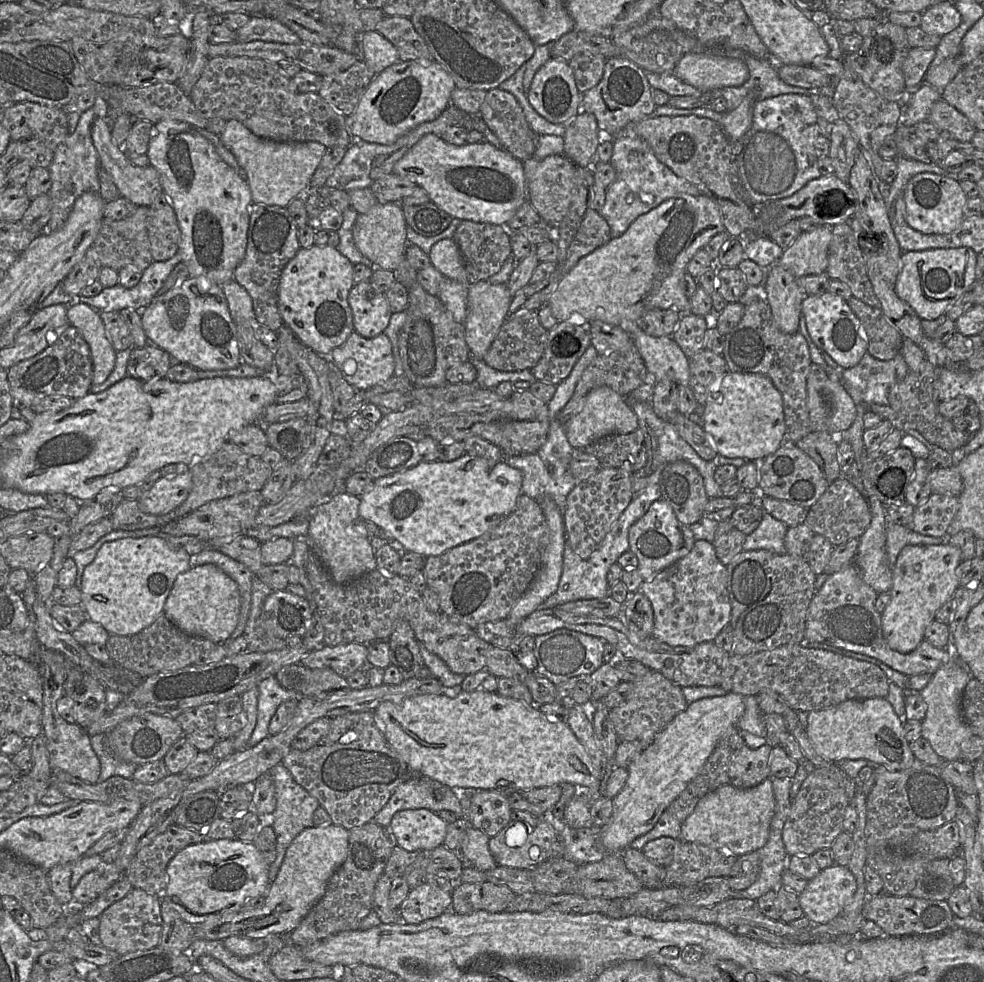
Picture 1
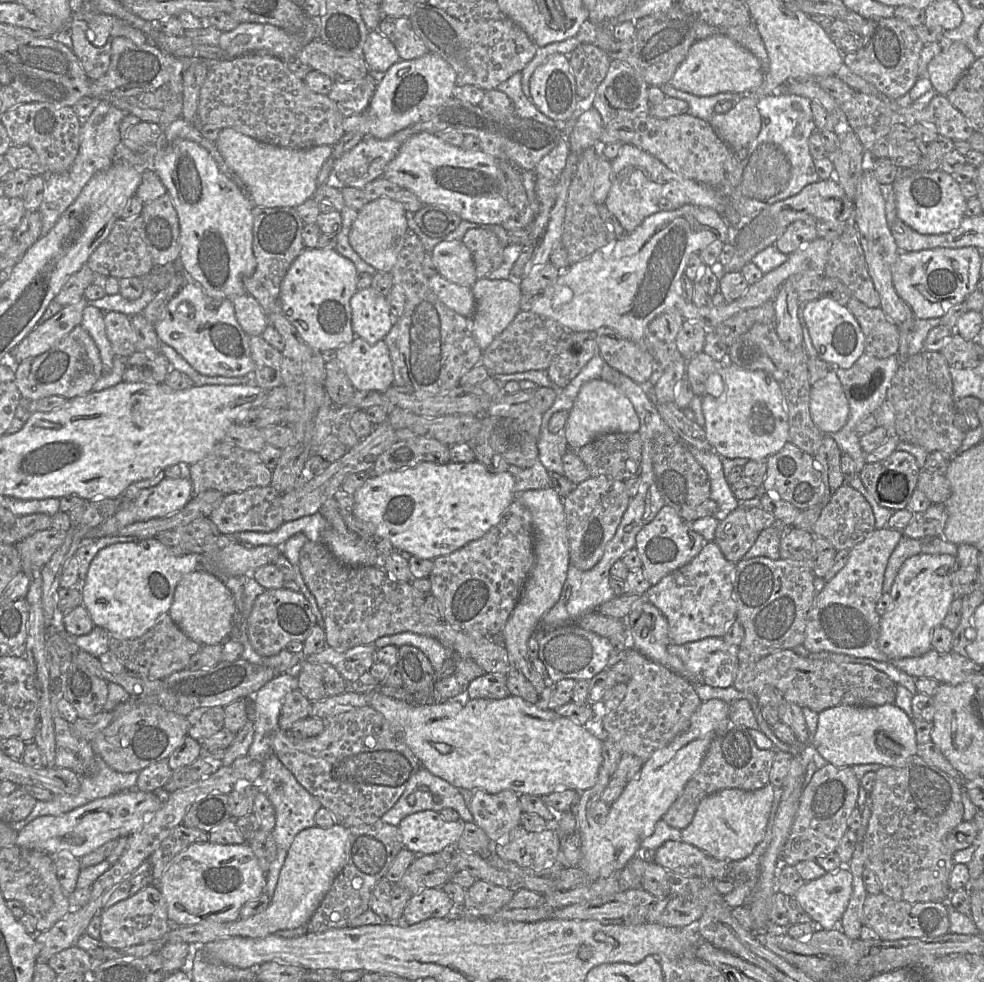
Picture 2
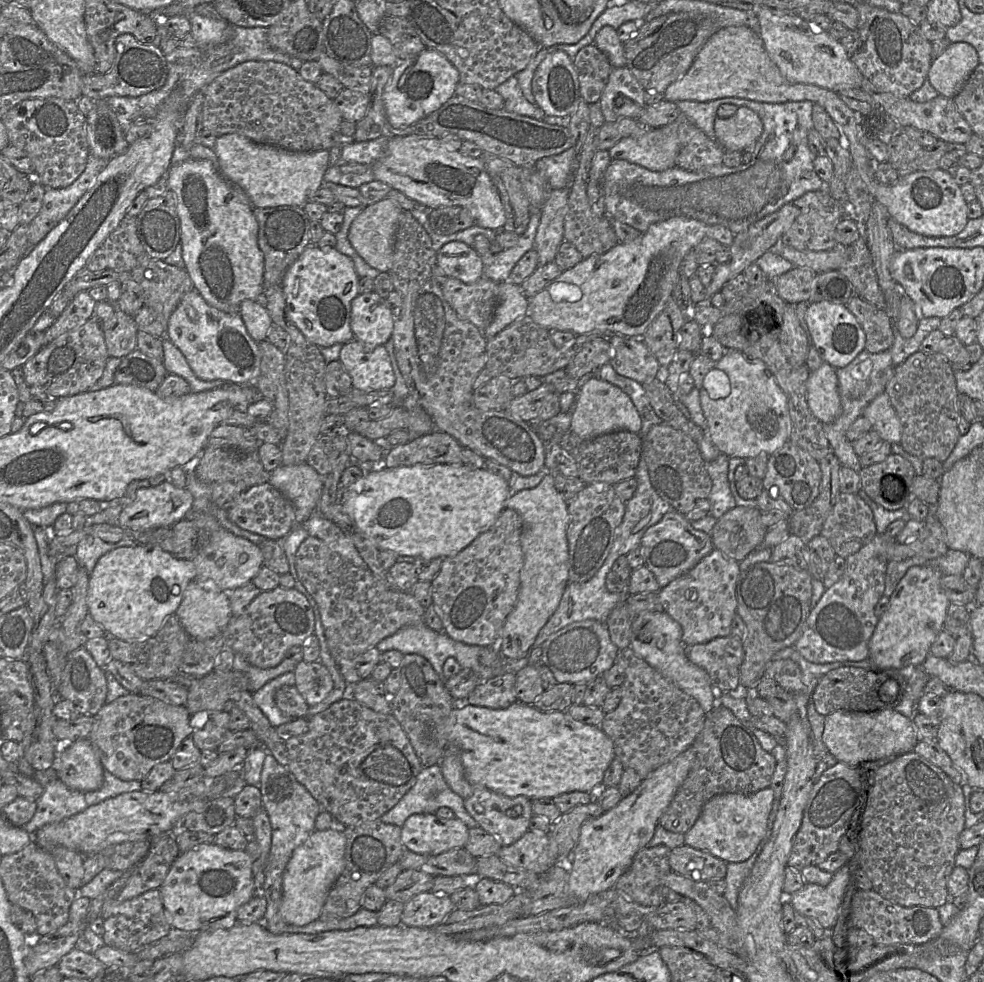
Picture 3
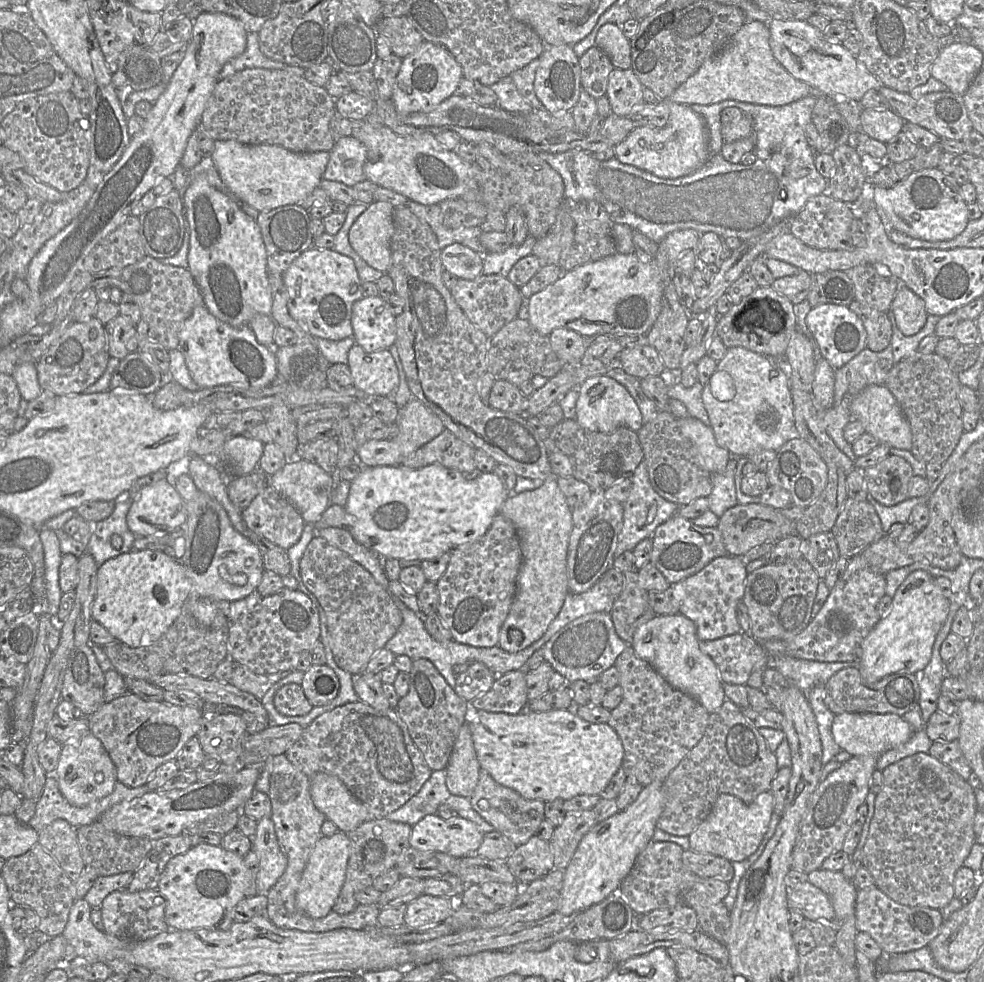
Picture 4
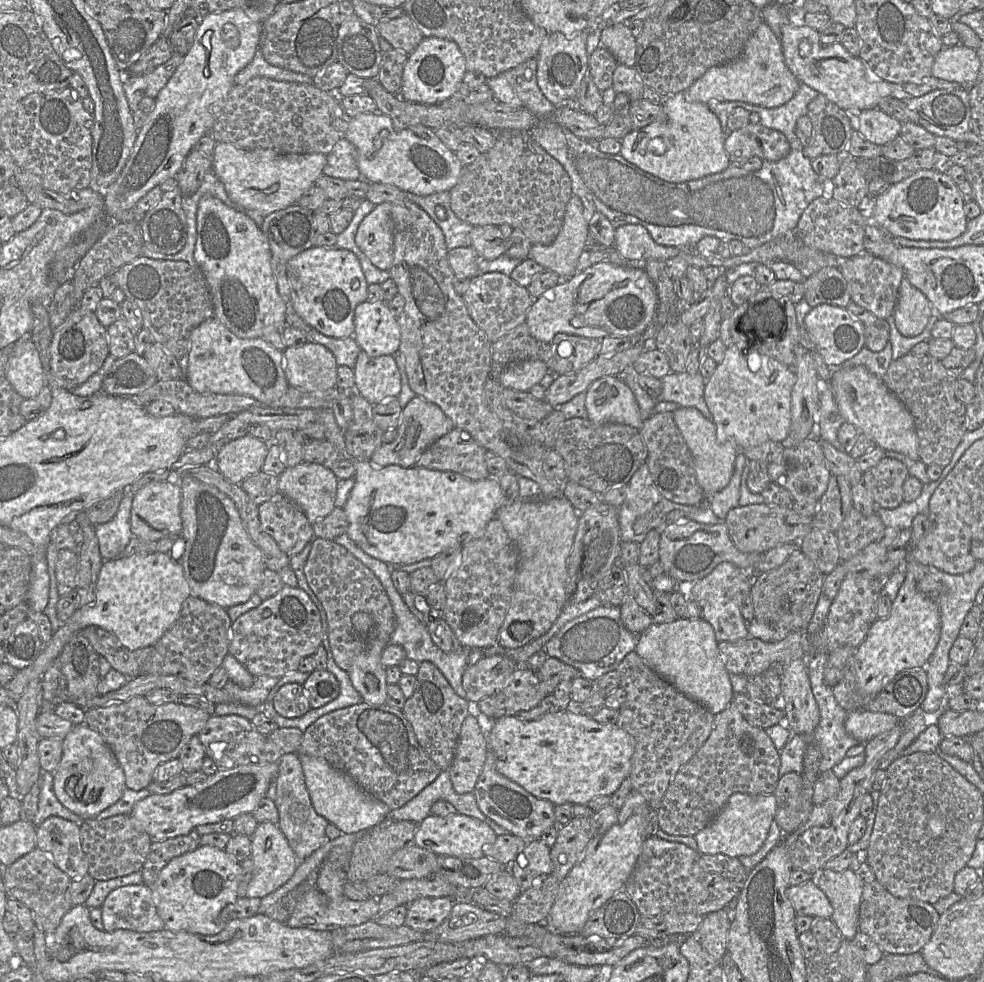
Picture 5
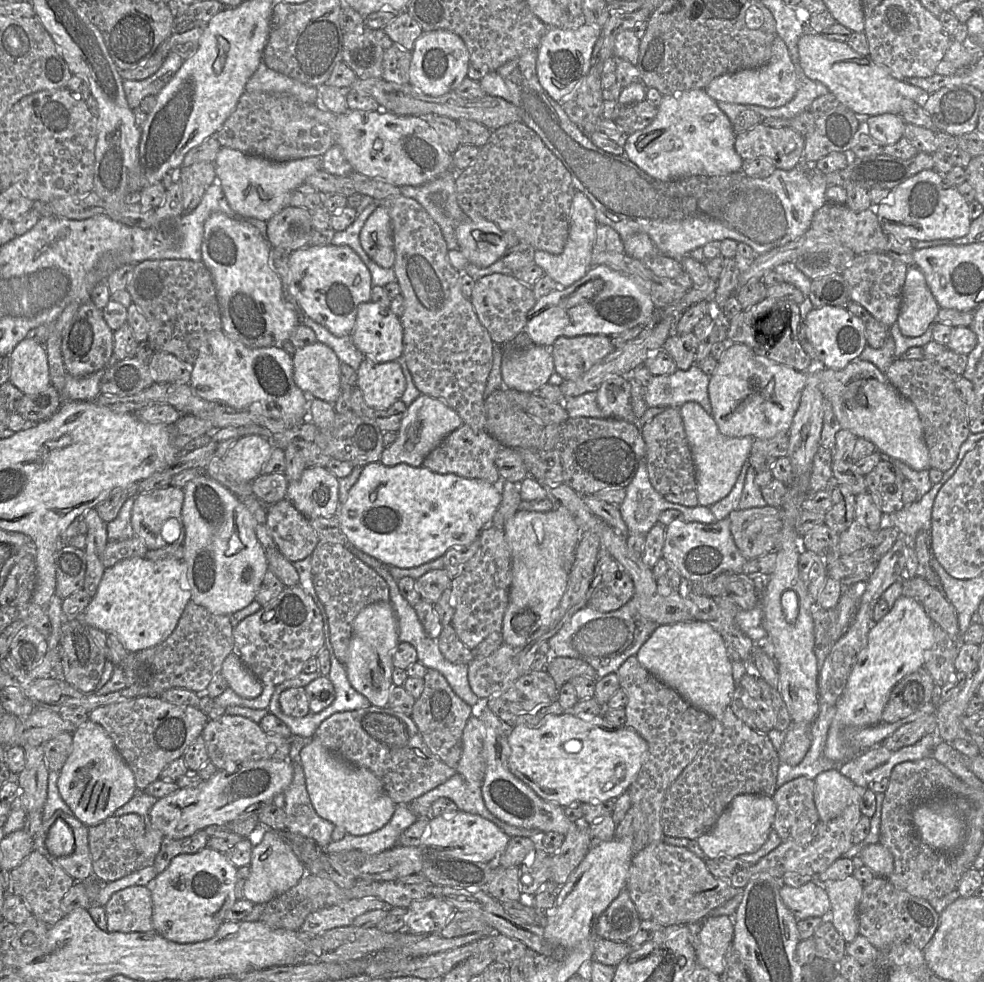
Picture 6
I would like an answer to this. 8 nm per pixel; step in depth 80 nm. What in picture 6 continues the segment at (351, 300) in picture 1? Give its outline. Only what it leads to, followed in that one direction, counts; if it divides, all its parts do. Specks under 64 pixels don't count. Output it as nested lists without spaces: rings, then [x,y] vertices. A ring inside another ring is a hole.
[[[377,302],[359,304],[351,338],[358,350],[373,362],[396,361],[403,354],[400,317]]]

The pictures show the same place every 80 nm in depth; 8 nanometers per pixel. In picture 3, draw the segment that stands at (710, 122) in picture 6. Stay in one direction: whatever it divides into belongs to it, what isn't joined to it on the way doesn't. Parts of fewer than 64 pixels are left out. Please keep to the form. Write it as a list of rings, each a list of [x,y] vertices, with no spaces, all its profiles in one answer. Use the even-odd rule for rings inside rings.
[[[683,117],[641,136],[622,138],[608,150],[611,160],[623,159],[651,171],[675,167],[679,151],[678,126]]]

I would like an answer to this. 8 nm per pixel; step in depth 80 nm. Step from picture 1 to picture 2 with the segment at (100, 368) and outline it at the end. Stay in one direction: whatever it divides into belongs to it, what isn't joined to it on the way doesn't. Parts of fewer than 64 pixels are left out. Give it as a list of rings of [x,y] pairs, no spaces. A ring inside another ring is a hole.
[[[87,305],[83,310],[81,324],[94,340],[102,362],[102,374],[108,374],[113,367],[115,354],[106,334],[104,312],[95,306]]]

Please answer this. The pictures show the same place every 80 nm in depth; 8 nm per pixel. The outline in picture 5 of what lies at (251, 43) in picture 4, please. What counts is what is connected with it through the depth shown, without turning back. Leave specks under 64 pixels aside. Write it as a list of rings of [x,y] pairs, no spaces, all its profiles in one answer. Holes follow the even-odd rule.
[[[258,47],[252,61],[234,77],[234,84],[243,85],[255,77],[265,77],[278,81],[311,84],[312,78],[306,74],[294,72],[269,64]]]

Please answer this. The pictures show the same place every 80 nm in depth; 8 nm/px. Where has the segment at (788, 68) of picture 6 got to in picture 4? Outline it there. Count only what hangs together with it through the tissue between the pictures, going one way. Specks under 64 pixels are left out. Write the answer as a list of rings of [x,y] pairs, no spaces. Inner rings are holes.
[[[746,21],[725,47],[705,61],[682,83],[668,100],[684,105],[715,104],[724,100],[783,106],[806,96],[825,97],[817,88],[794,78],[774,57],[770,47],[770,31],[761,21]]]

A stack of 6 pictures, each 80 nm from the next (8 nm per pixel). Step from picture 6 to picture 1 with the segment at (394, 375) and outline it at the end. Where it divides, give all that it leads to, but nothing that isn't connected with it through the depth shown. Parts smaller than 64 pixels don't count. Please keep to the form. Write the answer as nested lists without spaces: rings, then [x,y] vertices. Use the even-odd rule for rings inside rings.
[[[353,331],[344,344],[332,350],[332,356],[344,379],[355,390],[367,390],[394,376],[392,345],[385,333],[364,338]],[[348,359],[356,363],[356,371],[352,375],[344,371],[344,363]]]

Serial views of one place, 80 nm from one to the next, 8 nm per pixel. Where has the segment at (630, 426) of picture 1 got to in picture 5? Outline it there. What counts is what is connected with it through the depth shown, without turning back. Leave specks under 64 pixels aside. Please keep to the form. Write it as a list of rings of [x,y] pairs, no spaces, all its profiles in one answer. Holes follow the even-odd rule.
[[[618,376],[594,381],[586,391],[587,419],[595,423],[616,423],[640,429],[644,420],[631,389]]]

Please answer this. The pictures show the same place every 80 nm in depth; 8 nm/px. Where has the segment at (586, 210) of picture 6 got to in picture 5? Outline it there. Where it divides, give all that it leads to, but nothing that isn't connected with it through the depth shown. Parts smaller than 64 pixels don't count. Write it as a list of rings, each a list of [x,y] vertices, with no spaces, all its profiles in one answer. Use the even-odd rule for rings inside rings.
[[[572,195],[567,203],[562,226],[553,243],[532,244],[529,258],[557,273],[562,280],[575,275],[577,263],[586,245],[589,223],[579,197]]]

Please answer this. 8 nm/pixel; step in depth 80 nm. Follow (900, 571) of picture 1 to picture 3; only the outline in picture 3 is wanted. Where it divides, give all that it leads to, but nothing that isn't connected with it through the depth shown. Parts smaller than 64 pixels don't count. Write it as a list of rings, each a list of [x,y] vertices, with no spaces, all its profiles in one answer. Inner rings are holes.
[[[912,566],[890,596],[889,608],[879,617],[868,642],[868,659],[877,670],[921,666],[937,635],[944,630],[950,600],[940,587],[942,573],[928,566]]]

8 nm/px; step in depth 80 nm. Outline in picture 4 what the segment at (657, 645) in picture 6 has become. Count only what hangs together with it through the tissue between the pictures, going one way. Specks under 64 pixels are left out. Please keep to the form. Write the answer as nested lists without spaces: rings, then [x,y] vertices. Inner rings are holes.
[[[681,614],[657,615],[636,629],[631,647],[673,688],[694,698],[711,714],[726,700],[724,684],[716,664],[700,650],[699,643],[697,627],[692,620]]]

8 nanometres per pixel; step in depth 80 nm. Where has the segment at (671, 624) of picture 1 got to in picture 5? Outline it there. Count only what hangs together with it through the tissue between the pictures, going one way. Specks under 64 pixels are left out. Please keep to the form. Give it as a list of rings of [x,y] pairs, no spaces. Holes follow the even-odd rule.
[[[722,562],[704,578],[698,581],[688,581],[693,582],[691,589],[691,600],[694,600],[701,607],[701,619],[711,624],[718,642],[737,641],[748,637],[747,621],[745,621],[741,614],[741,603],[743,594],[745,594],[749,587],[752,587],[754,583],[754,572],[753,566],[741,569],[730,562]]]

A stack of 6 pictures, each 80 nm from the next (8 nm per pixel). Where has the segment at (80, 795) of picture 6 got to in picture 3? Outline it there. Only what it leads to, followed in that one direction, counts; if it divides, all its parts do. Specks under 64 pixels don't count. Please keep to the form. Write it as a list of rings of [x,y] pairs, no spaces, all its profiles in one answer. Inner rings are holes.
[[[89,738],[73,743],[60,743],[52,769],[67,787],[78,791],[101,788],[104,767]]]

